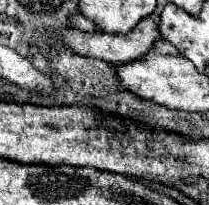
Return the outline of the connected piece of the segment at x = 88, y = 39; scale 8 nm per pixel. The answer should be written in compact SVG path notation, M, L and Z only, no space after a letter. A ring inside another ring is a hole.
M151 17L141 19L133 31L125 35L111 33L83 33L79 29L65 29L63 41L75 49L75 53L83 53L89 57L99 57L111 63L131 63L143 57L159 39L159 27Z

